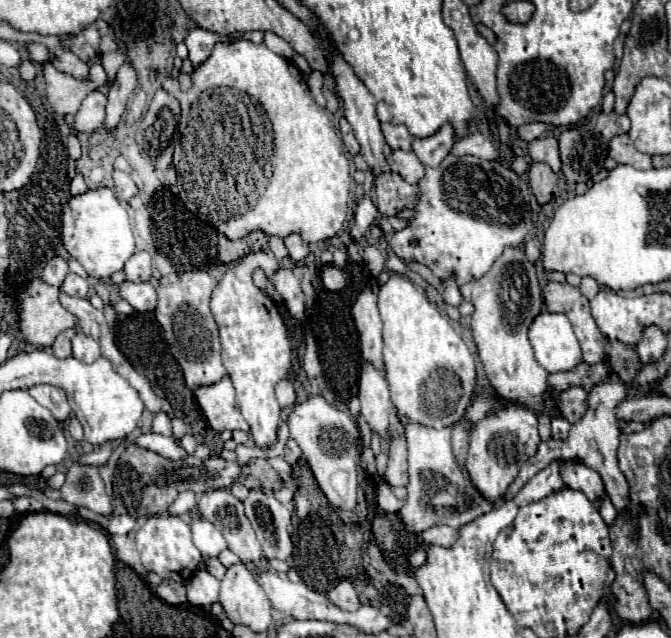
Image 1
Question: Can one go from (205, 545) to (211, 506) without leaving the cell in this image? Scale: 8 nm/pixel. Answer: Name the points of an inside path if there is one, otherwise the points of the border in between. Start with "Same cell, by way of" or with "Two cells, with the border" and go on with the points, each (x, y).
Two cells, with the border (197, 514), (200, 515), (204, 520), (210, 521), (217, 529), (219, 529), (219, 531), (223, 534), (223, 537), (225, 537), (226, 539), (228, 548)

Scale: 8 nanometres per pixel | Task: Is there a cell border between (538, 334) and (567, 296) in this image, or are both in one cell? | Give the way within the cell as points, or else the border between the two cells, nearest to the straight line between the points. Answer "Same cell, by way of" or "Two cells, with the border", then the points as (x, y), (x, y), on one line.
Two cells, with the border (545, 309), (549, 313), (560, 313), (566, 315), (569, 318), (569, 321), (573, 326), (573, 331), (575, 332), (577, 339), (579, 340), (584, 362)

